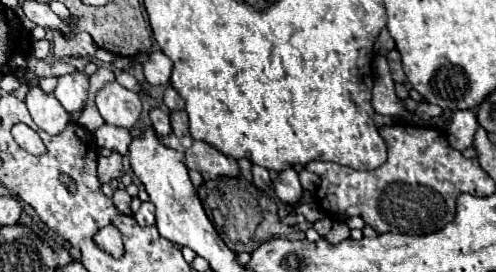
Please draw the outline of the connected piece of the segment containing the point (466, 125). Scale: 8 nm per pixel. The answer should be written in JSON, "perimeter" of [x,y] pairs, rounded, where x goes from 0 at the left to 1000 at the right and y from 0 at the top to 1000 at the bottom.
{"perimeter":[[[940,401],[940,408],[919,408],[911,423],[911,445],[907,445],[907,467],[899,482],[899,511],[907,526],[911,548],[923,548],[923,555],[935,555],[940,540],[952,533],[956,518],[956,489],[964,474],[964,445],[960,445],[960,423],[956,408]]]}

